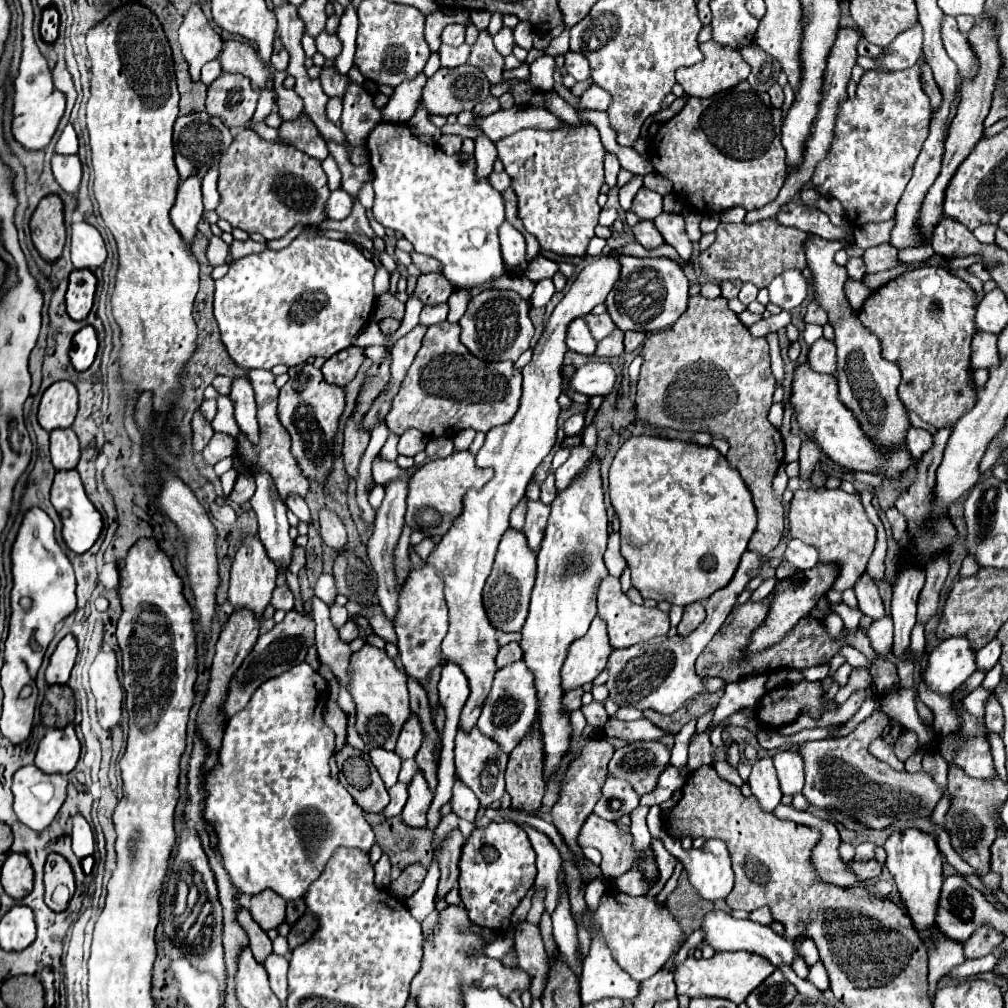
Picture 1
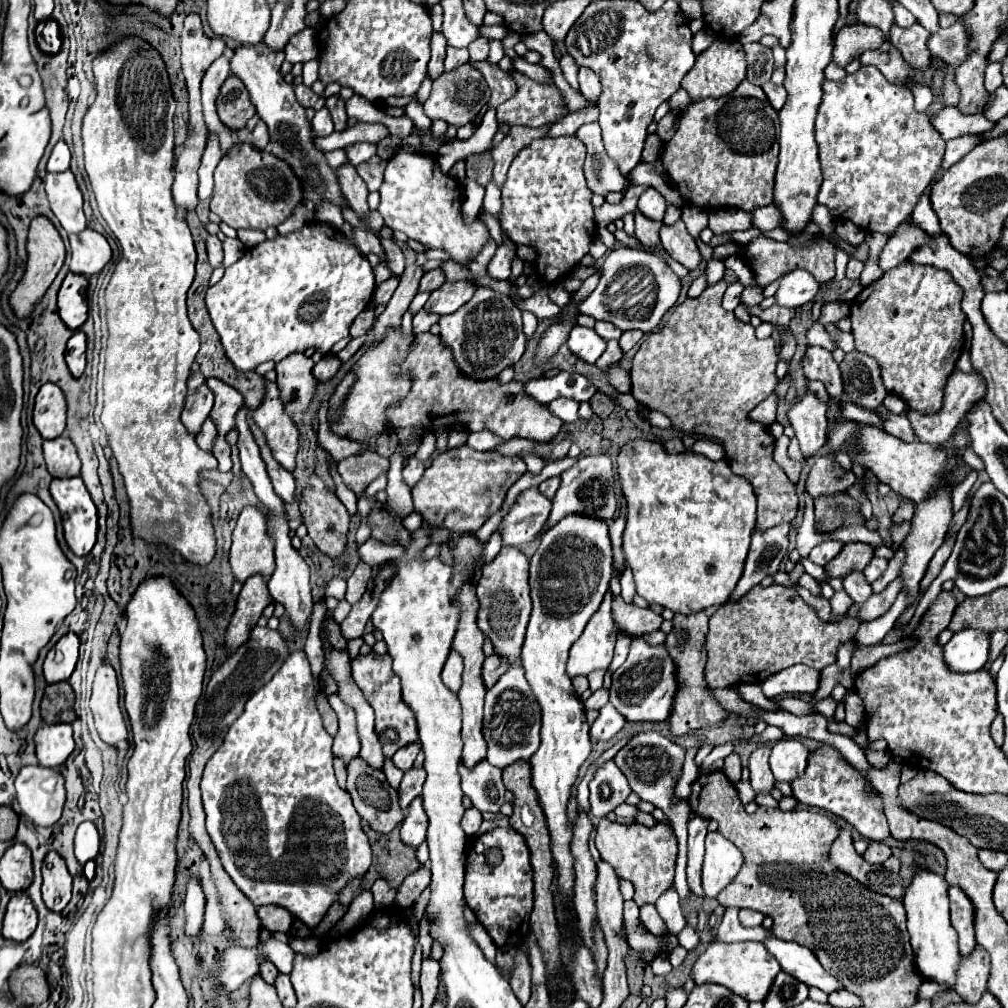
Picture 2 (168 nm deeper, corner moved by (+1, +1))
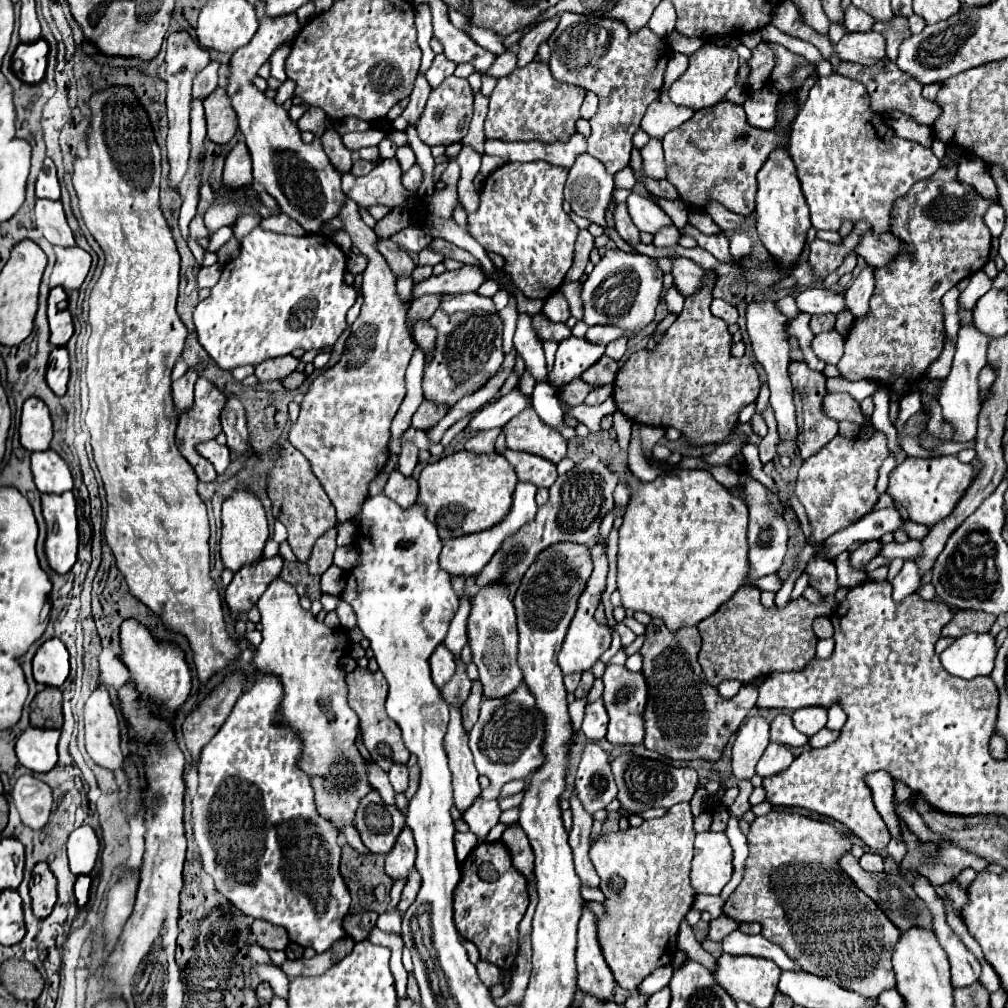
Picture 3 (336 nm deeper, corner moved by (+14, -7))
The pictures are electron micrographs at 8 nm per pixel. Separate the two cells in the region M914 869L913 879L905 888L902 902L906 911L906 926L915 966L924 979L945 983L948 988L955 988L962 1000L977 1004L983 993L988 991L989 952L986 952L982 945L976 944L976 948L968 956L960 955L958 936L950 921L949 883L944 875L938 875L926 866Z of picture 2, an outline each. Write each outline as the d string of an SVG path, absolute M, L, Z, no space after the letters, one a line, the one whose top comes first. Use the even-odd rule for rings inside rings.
M926 866L915 867L911 884L906 886L902 898L906 911L906 926L913 949L915 966L924 979L945 983L954 988L960 952L958 936L950 921L949 883Z
M976 944L976 948L968 956L960 955L954 983L955 992L967 1003L977 1004L983 993L988 991L989 974L989 952L982 945Z

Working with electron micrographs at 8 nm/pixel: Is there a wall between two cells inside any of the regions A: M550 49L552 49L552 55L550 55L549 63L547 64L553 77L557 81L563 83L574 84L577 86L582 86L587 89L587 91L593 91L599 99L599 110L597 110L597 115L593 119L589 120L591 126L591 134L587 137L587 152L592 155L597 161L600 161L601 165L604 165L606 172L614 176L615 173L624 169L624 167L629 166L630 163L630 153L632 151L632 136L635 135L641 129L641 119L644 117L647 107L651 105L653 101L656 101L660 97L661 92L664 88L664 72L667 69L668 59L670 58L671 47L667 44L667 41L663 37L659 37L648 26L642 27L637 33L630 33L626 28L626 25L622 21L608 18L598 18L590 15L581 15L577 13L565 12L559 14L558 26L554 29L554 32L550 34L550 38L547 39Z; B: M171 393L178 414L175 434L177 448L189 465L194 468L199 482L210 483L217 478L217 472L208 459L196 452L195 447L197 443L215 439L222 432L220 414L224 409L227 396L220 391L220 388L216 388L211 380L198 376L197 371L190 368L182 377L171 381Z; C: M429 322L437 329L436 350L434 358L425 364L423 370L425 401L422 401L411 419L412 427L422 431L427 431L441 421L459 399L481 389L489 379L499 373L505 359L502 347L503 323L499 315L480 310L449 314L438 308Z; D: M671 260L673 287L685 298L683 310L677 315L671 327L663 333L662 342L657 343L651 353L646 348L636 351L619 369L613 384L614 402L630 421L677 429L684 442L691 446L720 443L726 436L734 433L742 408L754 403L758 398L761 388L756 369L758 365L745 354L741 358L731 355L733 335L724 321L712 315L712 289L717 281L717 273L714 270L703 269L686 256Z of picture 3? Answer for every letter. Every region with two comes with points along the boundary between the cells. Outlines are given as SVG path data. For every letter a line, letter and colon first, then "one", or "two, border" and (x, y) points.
A: one
B: two, border (198, 376), (193, 384), (192, 403), (178, 414)
C: two, border (425, 400), (427, 399), (432, 402), (438, 408), (442, 405), (448, 408)
D: two, border (709, 271), (703, 279), (699, 290), (685, 298)

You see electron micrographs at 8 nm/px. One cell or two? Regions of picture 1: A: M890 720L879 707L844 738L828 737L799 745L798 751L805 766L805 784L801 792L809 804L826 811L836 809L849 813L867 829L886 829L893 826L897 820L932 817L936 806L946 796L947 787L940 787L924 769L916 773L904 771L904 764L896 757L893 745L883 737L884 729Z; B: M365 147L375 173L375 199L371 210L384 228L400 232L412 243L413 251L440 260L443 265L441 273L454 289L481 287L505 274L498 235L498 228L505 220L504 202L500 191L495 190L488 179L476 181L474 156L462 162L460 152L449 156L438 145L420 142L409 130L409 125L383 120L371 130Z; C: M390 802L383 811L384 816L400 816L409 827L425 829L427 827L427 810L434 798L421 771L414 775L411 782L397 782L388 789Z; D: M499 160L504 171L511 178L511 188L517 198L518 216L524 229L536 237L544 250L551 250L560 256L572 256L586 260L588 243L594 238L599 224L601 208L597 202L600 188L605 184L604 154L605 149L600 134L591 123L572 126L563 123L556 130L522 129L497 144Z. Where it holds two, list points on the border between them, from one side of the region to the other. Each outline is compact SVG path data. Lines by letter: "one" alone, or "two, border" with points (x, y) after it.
A: two, border (882, 737), (876, 737), (867, 746), (867, 749), (876, 758), (897, 770), (903, 770)
B: one
C: two, border (409, 785), (407, 799), (399, 815)
D: one

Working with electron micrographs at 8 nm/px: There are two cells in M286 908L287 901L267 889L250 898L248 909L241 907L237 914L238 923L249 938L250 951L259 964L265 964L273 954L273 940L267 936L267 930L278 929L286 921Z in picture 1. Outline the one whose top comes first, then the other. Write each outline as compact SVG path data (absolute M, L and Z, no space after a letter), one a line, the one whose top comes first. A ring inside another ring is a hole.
M270 889L250 898L248 902L252 919L265 931L278 929L286 921L286 908L287 901Z
M241 907L237 920L249 938L249 947L254 959L257 959L259 964L265 964L265 960L273 954L273 940L267 936L267 931L262 930L260 925L252 919L248 909Z

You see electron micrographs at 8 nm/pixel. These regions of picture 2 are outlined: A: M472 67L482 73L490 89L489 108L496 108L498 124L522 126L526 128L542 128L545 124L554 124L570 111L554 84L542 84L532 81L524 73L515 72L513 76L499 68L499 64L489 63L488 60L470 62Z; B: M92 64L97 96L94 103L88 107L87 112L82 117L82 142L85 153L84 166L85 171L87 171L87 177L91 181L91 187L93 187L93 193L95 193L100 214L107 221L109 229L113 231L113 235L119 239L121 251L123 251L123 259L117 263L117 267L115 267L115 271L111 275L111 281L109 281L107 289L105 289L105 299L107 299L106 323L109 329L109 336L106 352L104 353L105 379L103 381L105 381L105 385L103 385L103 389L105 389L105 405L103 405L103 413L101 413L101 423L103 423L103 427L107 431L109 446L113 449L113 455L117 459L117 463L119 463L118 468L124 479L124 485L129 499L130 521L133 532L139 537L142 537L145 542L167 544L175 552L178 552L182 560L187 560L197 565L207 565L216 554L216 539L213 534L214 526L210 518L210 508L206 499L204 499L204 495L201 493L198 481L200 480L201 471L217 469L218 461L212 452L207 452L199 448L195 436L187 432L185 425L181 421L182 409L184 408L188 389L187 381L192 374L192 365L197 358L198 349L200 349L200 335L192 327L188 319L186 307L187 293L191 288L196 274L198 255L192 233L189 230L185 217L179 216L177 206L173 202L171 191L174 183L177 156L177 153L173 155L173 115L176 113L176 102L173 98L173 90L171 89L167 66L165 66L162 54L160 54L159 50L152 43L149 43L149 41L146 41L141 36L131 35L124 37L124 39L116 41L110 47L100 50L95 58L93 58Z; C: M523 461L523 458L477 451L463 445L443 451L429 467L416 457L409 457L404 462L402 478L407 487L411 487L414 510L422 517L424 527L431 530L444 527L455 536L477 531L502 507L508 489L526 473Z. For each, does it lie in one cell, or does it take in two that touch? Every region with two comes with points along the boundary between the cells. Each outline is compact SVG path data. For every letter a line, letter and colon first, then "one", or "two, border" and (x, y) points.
A: two, border (513, 76), (516, 91), (512, 96), (495, 107)
B: one
C: two, border (426, 467), (420, 478), (412, 488)

